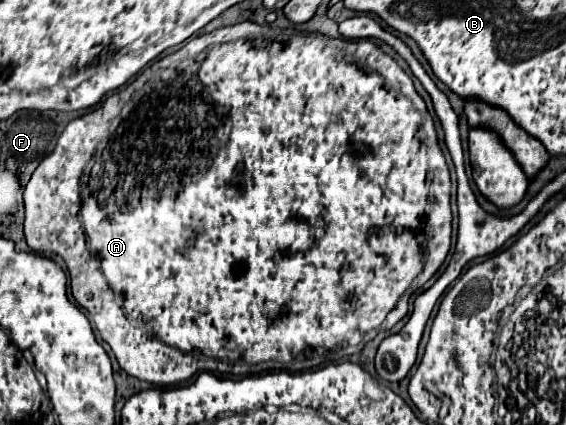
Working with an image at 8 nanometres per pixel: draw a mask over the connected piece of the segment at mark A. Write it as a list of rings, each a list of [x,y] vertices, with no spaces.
[[[245,21],[245,23],[215,29],[211,33],[198,36],[176,52],[154,62],[150,66],[151,79],[148,79],[148,68],[146,69],[146,72],[139,73],[129,86],[115,91],[99,107],[92,110],[91,113],[85,113],[83,117],[73,119],[65,127],[65,131],[61,133],[61,137],[57,141],[57,147],[39,163],[39,167],[35,169],[33,177],[29,179],[29,183],[27,183],[25,191],[23,191],[23,197],[25,197],[25,237],[27,237],[27,245],[33,251],[39,251],[39,249],[43,249],[45,243],[49,243],[49,249],[57,251],[57,255],[63,257],[63,261],[67,263],[67,269],[69,269],[71,287],[73,287],[71,293],[73,293],[75,301],[83,309],[89,311],[89,315],[93,317],[93,321],[95,321],[95,325],[97,325],[97,329],[101,333],[101,339],[105,343],[109,343],[111,351],[115,353],[115,357],[117,357],[117,361],[119,361],[119,365],[121,365],[121,369],[125,373],[129,373],[129,375],[133,375],[137,379],[155,383],[155,385],[173,385],[173,383],[181,383],[181,381],[191,379],[199,371],[211,371],[211,373],[221,373],[221,371],[233,371],[233,373],[253,373],[255,371],[257,373],[259,371],[261,373],[261,371],[267,371],[267,369],[277,371],[277,369],[281,369],[281,365],[285,365],[285,369],[291,371],[291,373],[311,371],[313,365],[319,367],[319,365],[335,361],[339,351],[345,351],[341,355],[343,359],[349,357],[355,351],[361,351],[361,347],[369,339],[373,339],[375,331],[387,331],[387,329],[391,329],[397,322],[403,319],[408,313],[408,300],[413,291],[423,287],[423,283],[427,283],[437,273],[437,269],[443,265],[443,261],[445,261],[445,257],[449,253],[449,247],[451,247],[451,179],[449,179],[449,169],[447,169],[443,151],[441,151],[441,147],[437,143],[433,119],[431,119],[431,115],[427,111],[425,101],[415,91],[413,81],[409,75],[389,55],[385,55],[377,45],[373,45],[367,39],[360,41],[329,39],[329,37],[325,37],[325,35],[319,32],[297,32],[295,29],[291,29],[291,27],[289,29],[273,29],[273,27],[269,27],[267,29],[267,27],[261,27],[257,23]]]

